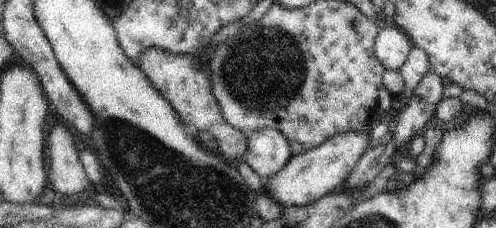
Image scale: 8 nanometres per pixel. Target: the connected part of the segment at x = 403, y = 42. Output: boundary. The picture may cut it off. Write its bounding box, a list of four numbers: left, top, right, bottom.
[374,26,412,71]

